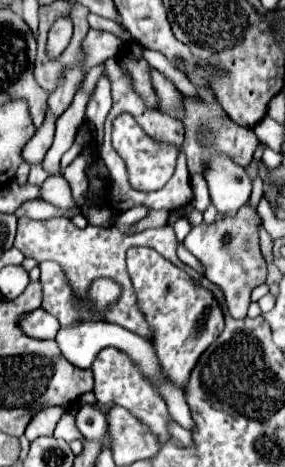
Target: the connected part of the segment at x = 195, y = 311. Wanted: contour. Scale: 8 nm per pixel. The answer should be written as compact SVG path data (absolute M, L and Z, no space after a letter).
M132 246L126 260L132 284L136 286L138 308L142 310L152 332L150 344L162 364L162 372L176 388L184 390L200 354L224 330L224 314L210 290L196 284L184 270L162 258L156 250Z

